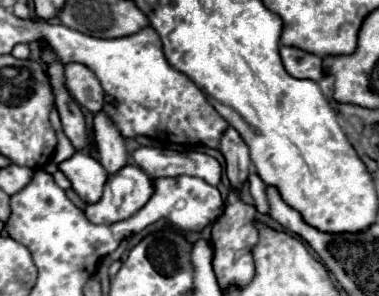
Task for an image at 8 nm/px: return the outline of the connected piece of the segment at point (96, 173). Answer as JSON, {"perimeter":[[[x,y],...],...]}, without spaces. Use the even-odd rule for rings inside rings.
{"perimeter":[[[74,152],[74,156],[60,162],[58,168],[64,172],[72,188],[78,192],[78,196],[86,204],[100,200],[108,174],[98,160],[94,160],[92,156],[84,152]]]}

